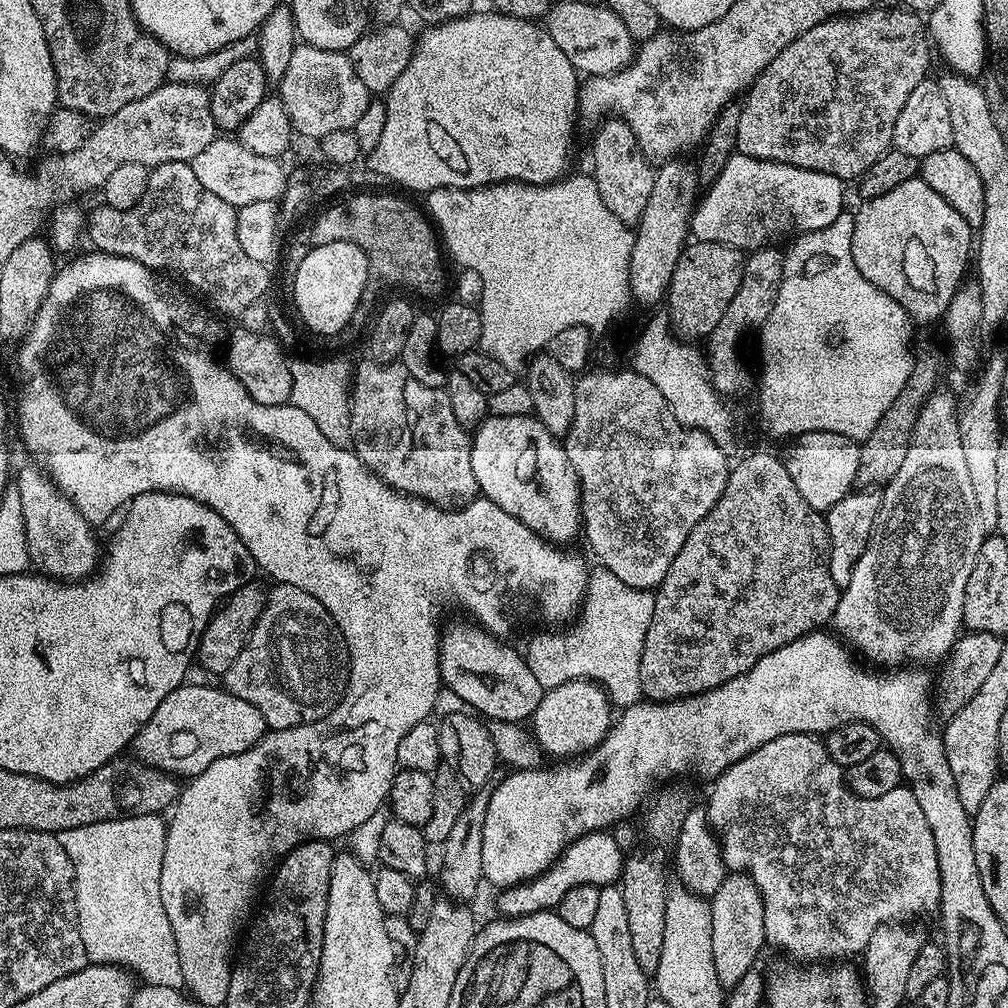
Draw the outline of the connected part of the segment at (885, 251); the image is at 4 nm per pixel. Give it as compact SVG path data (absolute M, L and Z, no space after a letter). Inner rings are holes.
M922 179L902 182L902 186L890 190L890 194L882 194L873 200L864 200L860 209L854 212L854 238L852 239L852 253L854 266L878 290L885 292L902 310L906 310L909 321L920 324L932 324L941 319L950 306L950 298L954 298L956 289L965 279L964 267L969 267L970 253L974 248L974 230L946 202L946 198L938 198L930 186Z

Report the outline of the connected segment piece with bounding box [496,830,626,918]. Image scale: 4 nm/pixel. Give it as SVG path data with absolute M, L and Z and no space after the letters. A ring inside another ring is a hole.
M608 830L591 832L569 844L560 858L543 874L527 880L524 884L503 889L496 900L496 908L500 911L497 913L504 918L515 918L535 912L547 912L555 910L566 893L574 890L574 886L593 884L594 887L602 889L615 885L624 871L626 856L625 853L620 853L620 844L612 835Z

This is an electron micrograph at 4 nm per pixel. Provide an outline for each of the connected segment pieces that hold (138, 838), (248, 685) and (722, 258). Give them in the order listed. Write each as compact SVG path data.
M157 814L123 816L117 820L94 822L90 826L74 826L74 830L62 830L58 835L62 850L66 850L74 866L78 930L89 961L93 964L118 964L139 979L141 976L144 984L183 989L178 946L174 942L174 930L170 930L170 918L166 918L166 910L162 910L160 897L160 871L167 833L165 817Z
M276 584L269 591L262 618L254 626L242 654L238 654L238 658L234 658L234 666L224 672L222 687L230 694L250 702L250 706L260 711L269 729L279 730L313 724L332 713L344 699L349 671L348 647L344 636L336 628L336 623L322 602L306 594L306 590L298 590L298 586Z
M693 239L684 245L678 266L674 266L674 274L668 283L666 315L671 327L685 341L703 341L712 333L714 326L718 326L726 306L730 306L734 294L738 294L738 286L742 286L745 259L745 253L741 249L718 242Z

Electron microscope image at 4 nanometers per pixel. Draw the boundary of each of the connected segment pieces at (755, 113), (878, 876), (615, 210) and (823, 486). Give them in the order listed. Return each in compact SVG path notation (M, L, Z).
M903 7L869 8L867 12L841 14L806 30L774 62L770 62L752 83L742 100L736 152L759 160L793 164L822 174L834 174L845 182L864 175L882 154L892 148L894 122L906 106L914 86L929 75L934 48L925 21Z
M807 732L786 734L782 738L774 738L774 742L766 742L766 746L758 746L746 758L734 762L723 774L715 777L712 793L708 796L706 811L708 823L718 837L720 852L724 856L724 866L729 873L744 874L756 883L760 897L764 903L764 939L769 945L781 948L793 956L793 961L801 965L821 962L844 962L848 956L859 957L870 942L870 934L883 924L904 922L908 916L920 916L923 912L935 913L940 907L940 870L938 868L938 850L934 848L934 834L930 834L930 825L922 815L918 802L914 799L911 788L901 786L890 790L890 794L882 794L882 798L858 798L848 788L845 769L834 762L827 747L820 744L815 735Z
M619 118L605 119L595 132L590 169L592 181L598 186L598 194L602 194L602 202L606 202L606 210L610 210L610 214L614 214L614 218L623 224L635 226L640 223L642 210L646 210L650 190L654 190L656 168L642 154L638 138L634 138L634 130L630 130L626 121Z
M806 431L787 444L782 454L787 474L793 479L798 494L814 509L827 512L853 489L861 462L860 444L856 440L833 431Z

